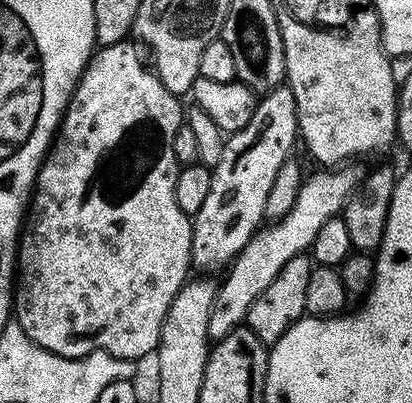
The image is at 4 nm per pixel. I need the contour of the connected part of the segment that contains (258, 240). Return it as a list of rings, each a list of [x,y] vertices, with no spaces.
[[[347,170],[315,171],[319,172],[313,173],[312,176],[310,173],[304,179],[297,194],[297,202],[293,202],[293,210],[289,210],[289,214],[285,214],[282,220],[260,227],[254,238],[240,250],[239,255],[226,269],[227,277],[224,278],[223,284],[221,280],[218,285],[213,310],[209,314],[209,337],[212,341],[225,338],[225,334],[229,334],[246,321],[249,306],[253,306],[253,302],[257,302],[269,282],[273,282],[273,278],[281,274],[281,266],[285,266],[289,258],[304,255],[317,238],[321,226],[325,226],[329,218],[340,215],[347,201],[351,199],[357,180],[349,173],[343,172]]]

